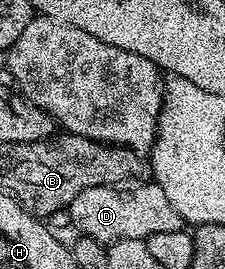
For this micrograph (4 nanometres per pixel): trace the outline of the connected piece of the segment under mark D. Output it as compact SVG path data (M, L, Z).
M148 179L129 184L127 187L120 185L86 187L86 191L79 193L69 203L67 211L72 216L73 226L81 234L103 243L111 243L118 239L147 239L150 235L158 235L158 231L178 231L185 228L186 225L185 221L178 215L178 211L174 211L170 199L166 199L166 191L162 191L162 187L158 187Z

